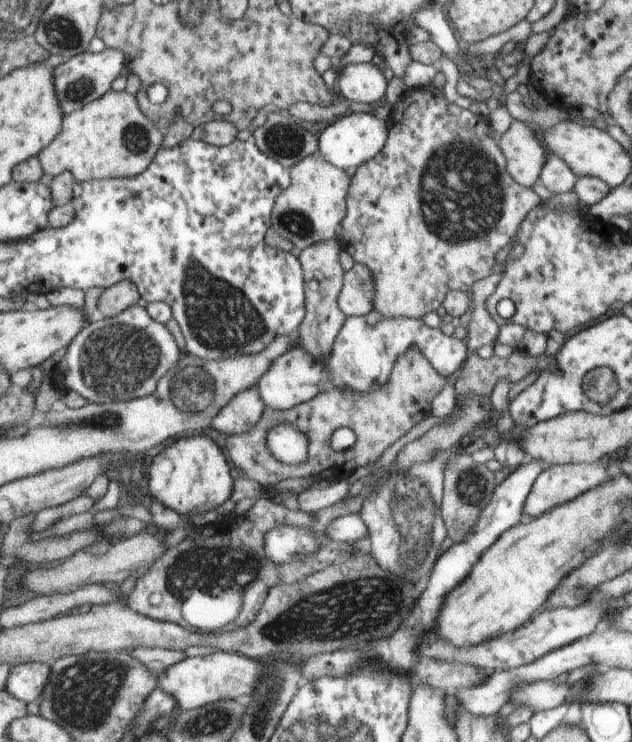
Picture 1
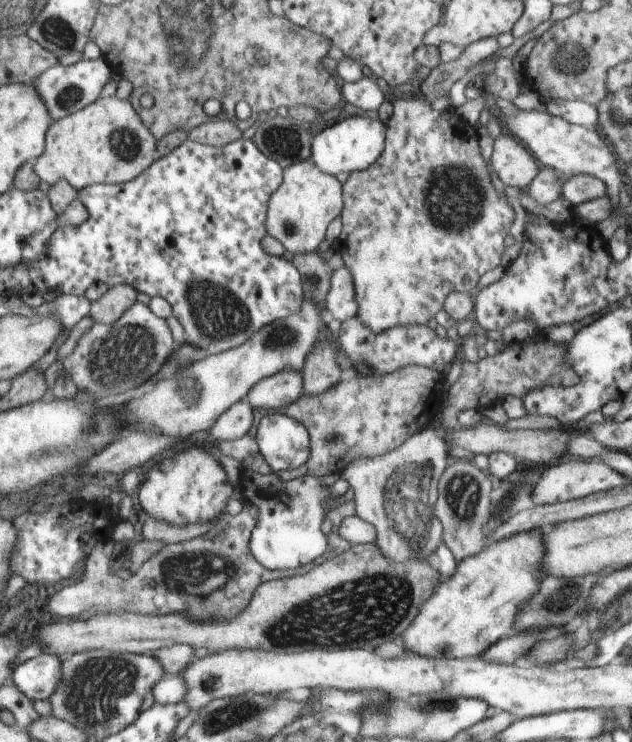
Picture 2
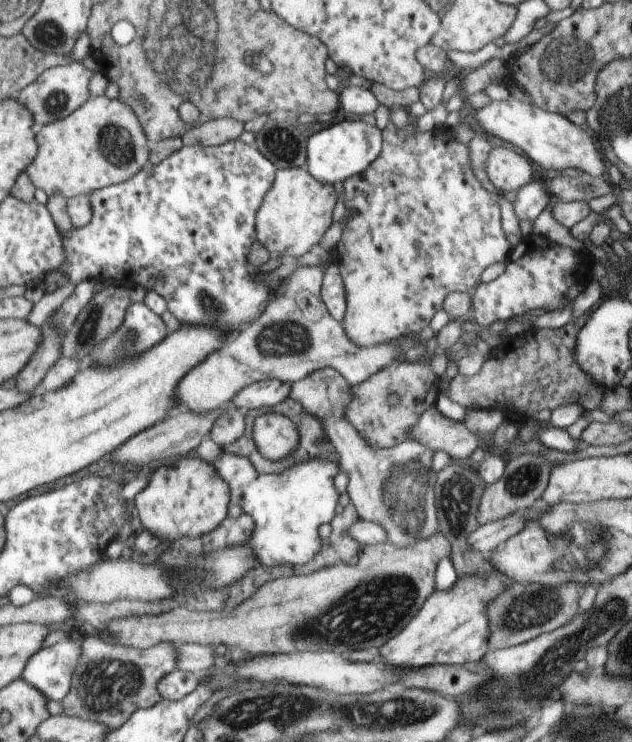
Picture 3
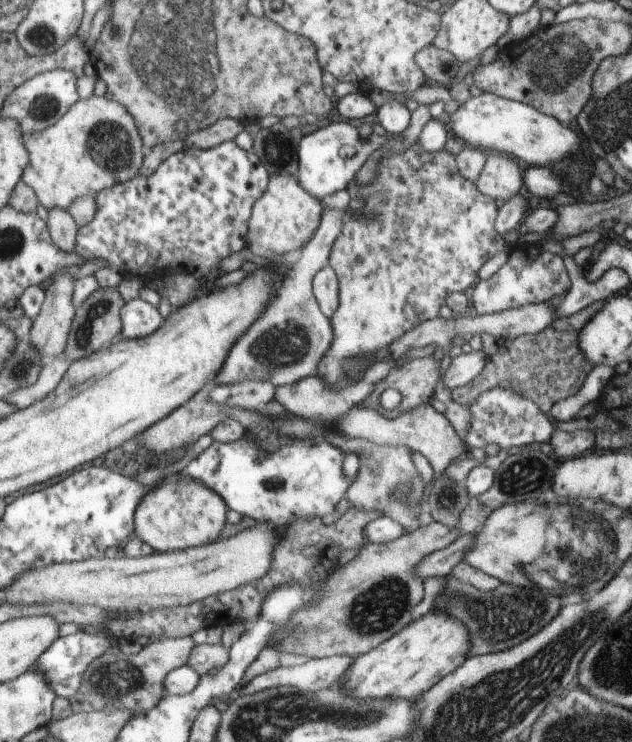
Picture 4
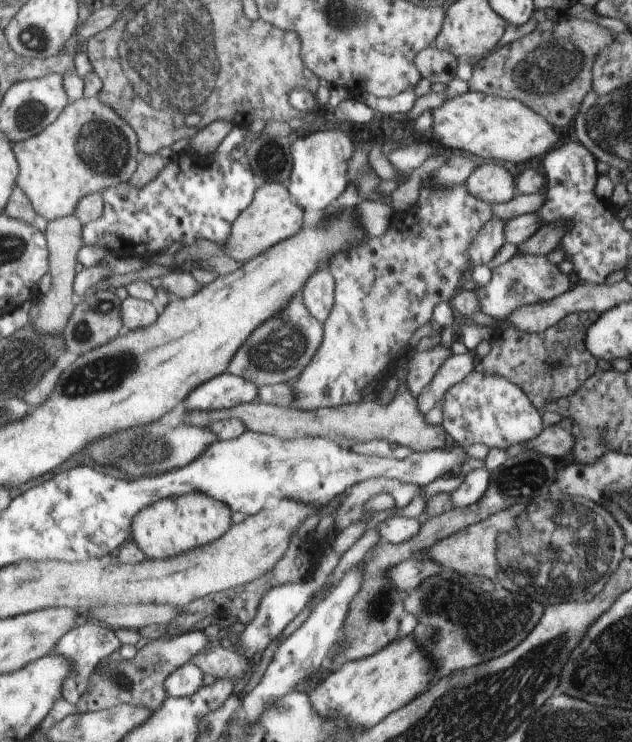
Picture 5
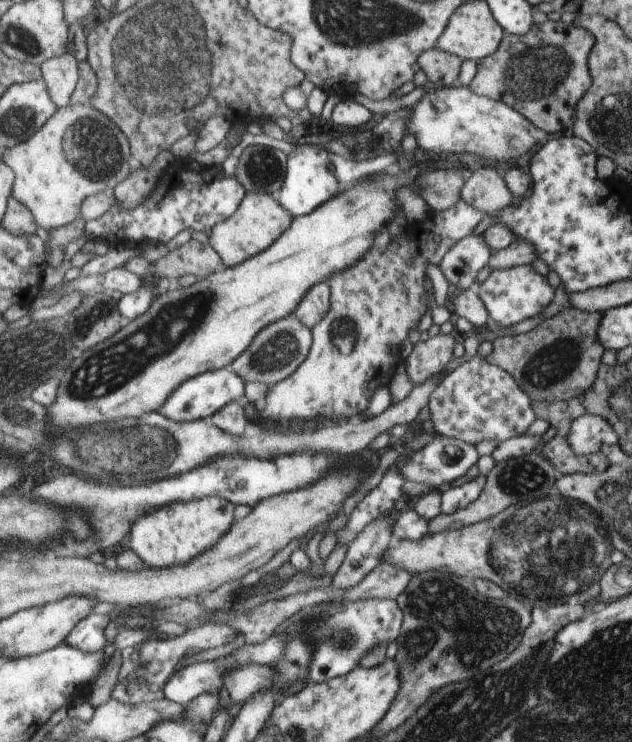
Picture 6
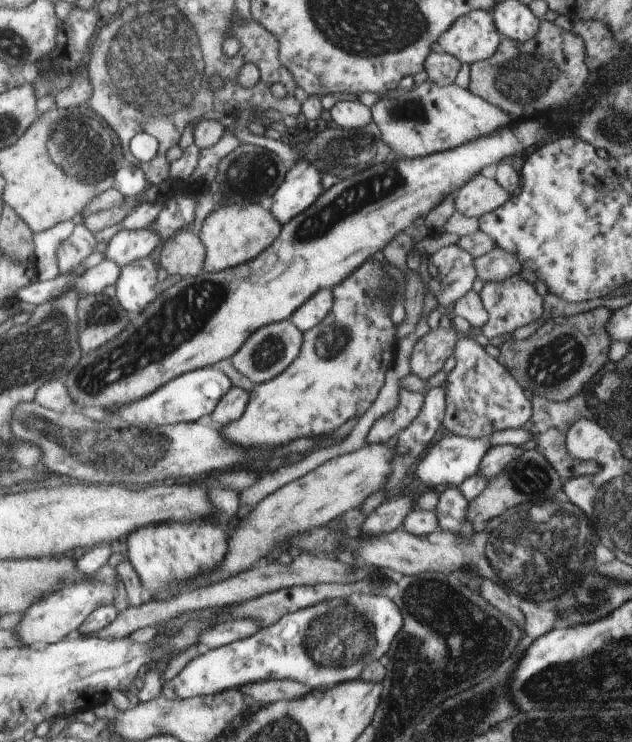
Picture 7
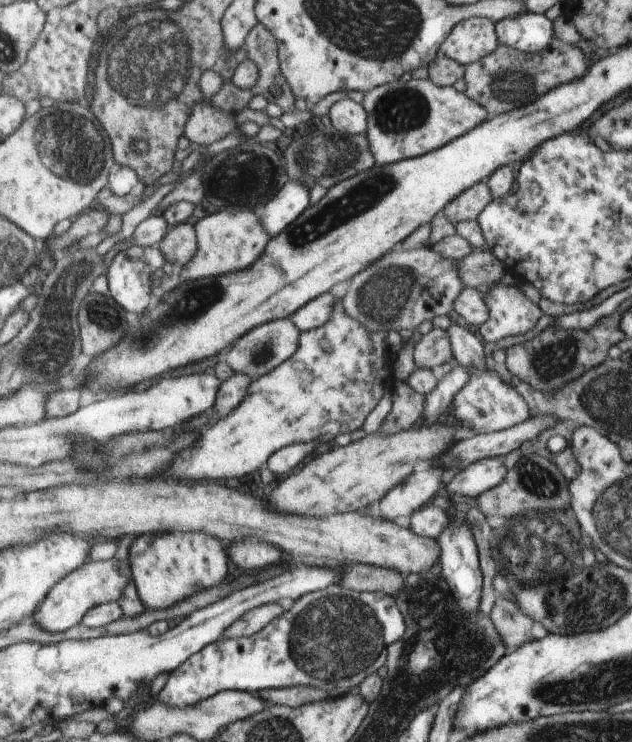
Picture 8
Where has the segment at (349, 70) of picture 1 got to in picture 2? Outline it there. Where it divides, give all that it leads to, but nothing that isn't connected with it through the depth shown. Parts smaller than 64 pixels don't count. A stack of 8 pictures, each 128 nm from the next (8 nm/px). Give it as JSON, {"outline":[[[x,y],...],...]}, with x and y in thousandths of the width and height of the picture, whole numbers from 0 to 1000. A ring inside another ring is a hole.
{"outline":[[[570,105],[565,111],[541,112],[543,132],[547,139],[568,146],[568,148],[600,148],[606,137],[612,137],[612,127],[600,120],[600,111],[595,105]]]}

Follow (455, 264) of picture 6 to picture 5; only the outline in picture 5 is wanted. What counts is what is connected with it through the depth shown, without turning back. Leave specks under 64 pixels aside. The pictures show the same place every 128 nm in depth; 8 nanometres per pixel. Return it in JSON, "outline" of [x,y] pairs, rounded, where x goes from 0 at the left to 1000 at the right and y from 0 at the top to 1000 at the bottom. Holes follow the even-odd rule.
{"outline":[[[777,294],[767,307],[752,319],[752,326],[745,326],[744,334],[744,361],[755,356],[771,356],[786,338],[796,332],[796,295]]]}

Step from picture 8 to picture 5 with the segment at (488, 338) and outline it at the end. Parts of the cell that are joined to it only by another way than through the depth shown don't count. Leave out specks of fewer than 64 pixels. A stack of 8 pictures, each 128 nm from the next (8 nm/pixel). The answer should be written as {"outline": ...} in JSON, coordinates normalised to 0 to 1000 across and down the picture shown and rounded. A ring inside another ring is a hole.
{"outline":[[[813,342],[802,353],[785,358],[777,367],[777,375],[767,385],[755,387],[752,402],[758,410],[758,420],[777,426],[788,434],[802,429],[802,423],[821,412],[864,406],[900,389],[900,377],[886,367],[880,357],[866,352],[864,345]]]}

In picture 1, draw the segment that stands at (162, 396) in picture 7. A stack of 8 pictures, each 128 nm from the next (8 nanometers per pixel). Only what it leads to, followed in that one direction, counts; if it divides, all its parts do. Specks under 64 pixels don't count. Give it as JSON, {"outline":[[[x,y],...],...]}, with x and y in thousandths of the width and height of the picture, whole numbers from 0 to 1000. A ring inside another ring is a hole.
{"outline":[[[593,416],[571,426],[552,426],[547,427],[532,458],[527,460],[521,482],[514,488],[498,485],[476,466],[464,466],[415,504],[413,512],[407,515],[407,526],[421,549],[451,554],[492,539],[519,520],[540,526],[560,526],[568,531],[590,528],[606,518],[612,518],[617,501],[623,497],[623,488],[638,466],[650,462],[660,472],[666,472],[666,477],[674,480],[696,505],[706,508],[733,496],[739,469],[736,460],[701,449],[696,442],[676,439],[676,434],[663,429],[609,429]]]}

